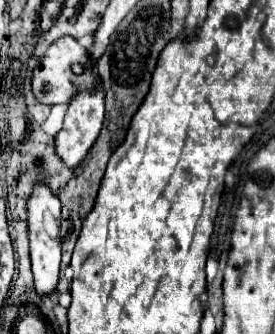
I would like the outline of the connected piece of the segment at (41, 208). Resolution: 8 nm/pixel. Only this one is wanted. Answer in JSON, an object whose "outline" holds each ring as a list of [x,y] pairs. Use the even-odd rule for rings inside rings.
{"outline":[[[35,185],[33,195],[29,199],[29,241],[31,241],[31,263],[33,263],[33,275],[35,275],[35,291],[41,297],[57,291],[59,265],[61,265],[59,219],[61,219],[59,199],[45,185]]]}

